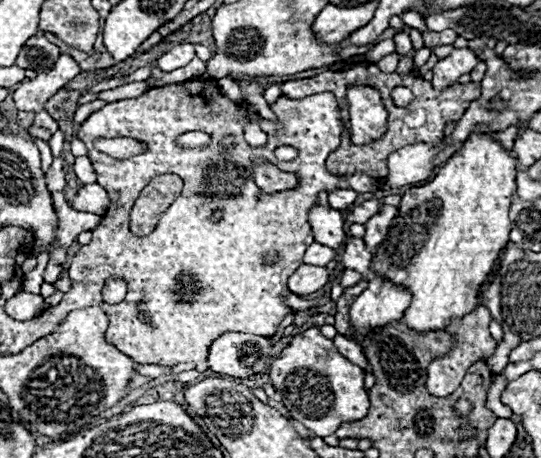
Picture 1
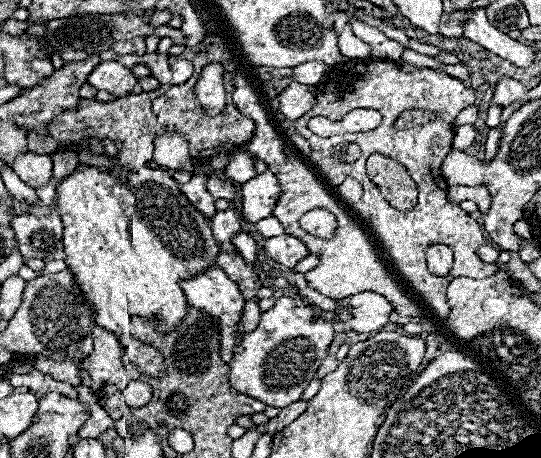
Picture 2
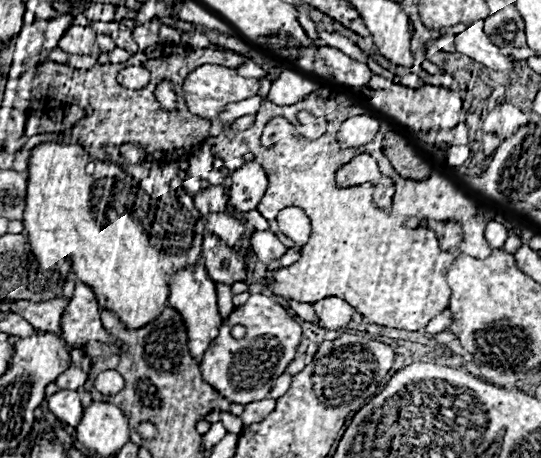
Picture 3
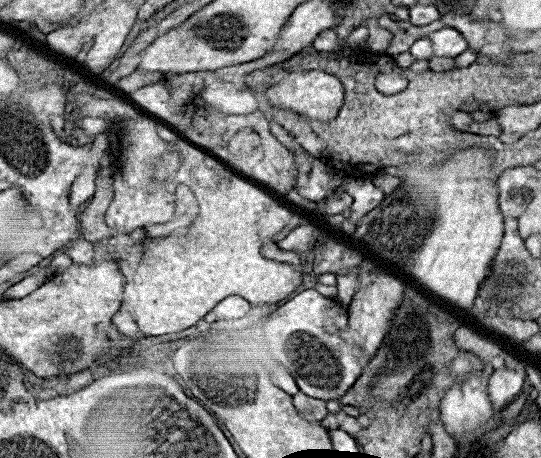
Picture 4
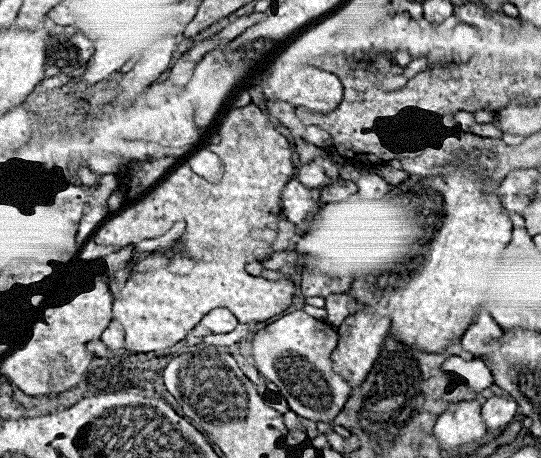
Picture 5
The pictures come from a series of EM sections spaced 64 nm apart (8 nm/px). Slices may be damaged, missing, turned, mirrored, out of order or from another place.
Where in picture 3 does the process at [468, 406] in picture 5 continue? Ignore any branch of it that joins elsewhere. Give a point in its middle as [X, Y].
[104, 431]

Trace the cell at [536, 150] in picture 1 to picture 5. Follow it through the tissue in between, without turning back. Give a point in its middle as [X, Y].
[522, 118]

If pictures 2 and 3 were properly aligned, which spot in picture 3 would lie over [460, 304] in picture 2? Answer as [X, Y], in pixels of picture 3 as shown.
[466, 287]

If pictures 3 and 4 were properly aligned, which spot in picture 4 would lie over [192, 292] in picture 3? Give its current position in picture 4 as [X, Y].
[379, 280]

